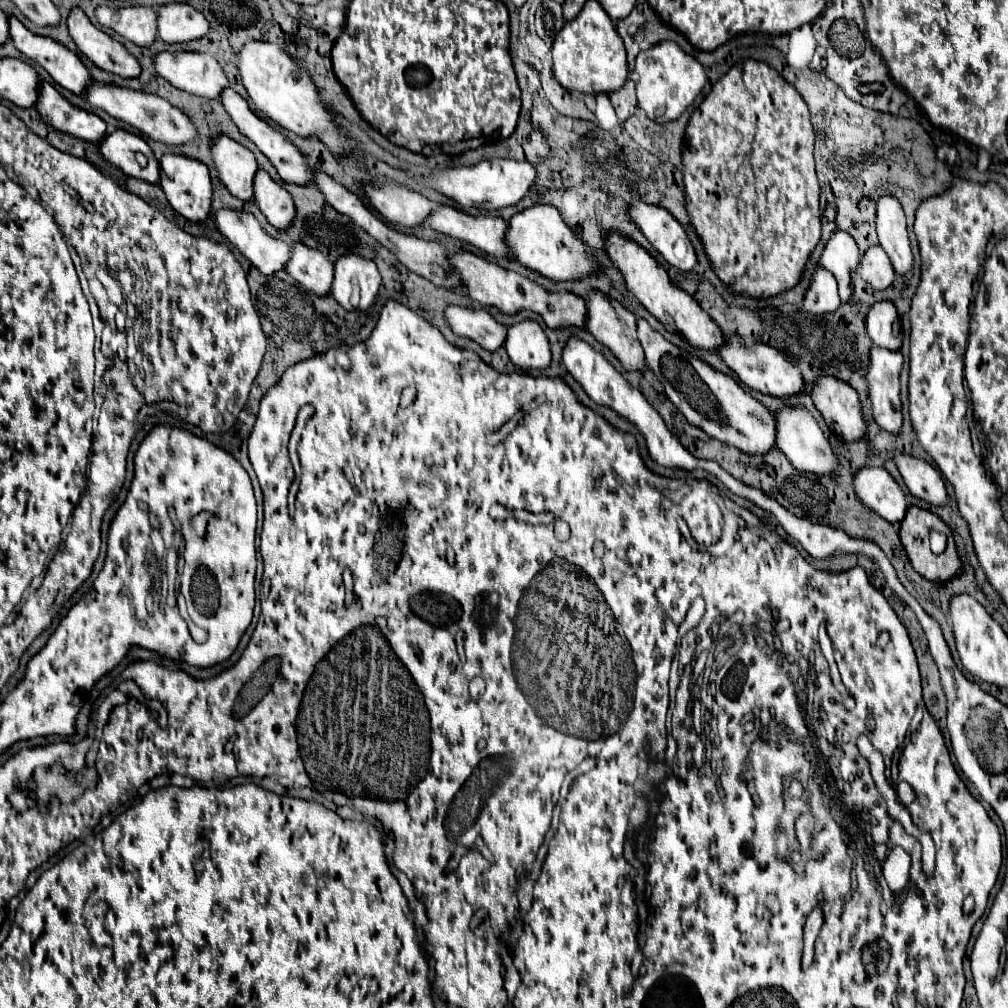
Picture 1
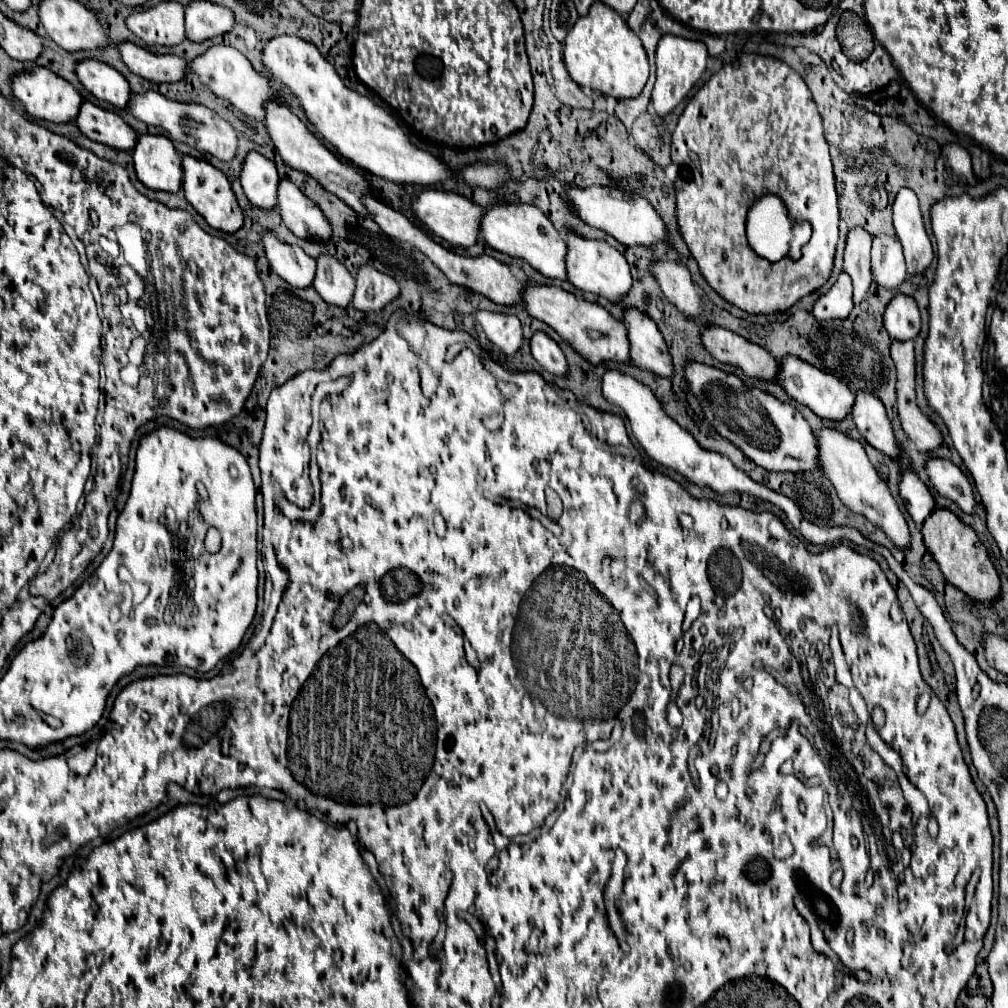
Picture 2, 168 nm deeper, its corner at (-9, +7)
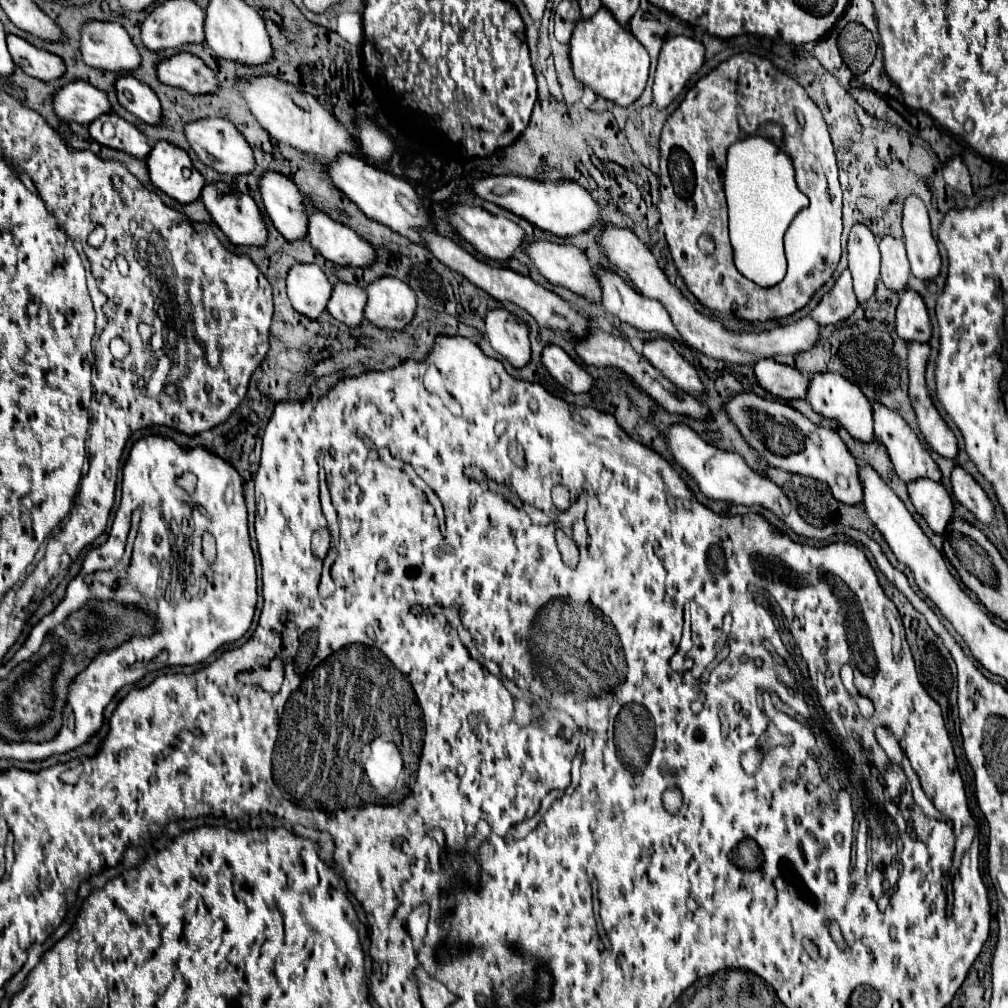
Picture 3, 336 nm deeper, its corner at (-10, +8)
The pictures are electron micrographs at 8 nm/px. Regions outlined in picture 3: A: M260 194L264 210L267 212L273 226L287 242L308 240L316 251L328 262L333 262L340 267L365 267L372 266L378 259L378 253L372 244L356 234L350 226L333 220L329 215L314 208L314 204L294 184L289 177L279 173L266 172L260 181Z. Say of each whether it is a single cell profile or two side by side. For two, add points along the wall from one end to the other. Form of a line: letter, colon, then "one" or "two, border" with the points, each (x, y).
A: two, border (307, 200), (305, 202), (308, 220), (307, 239)

